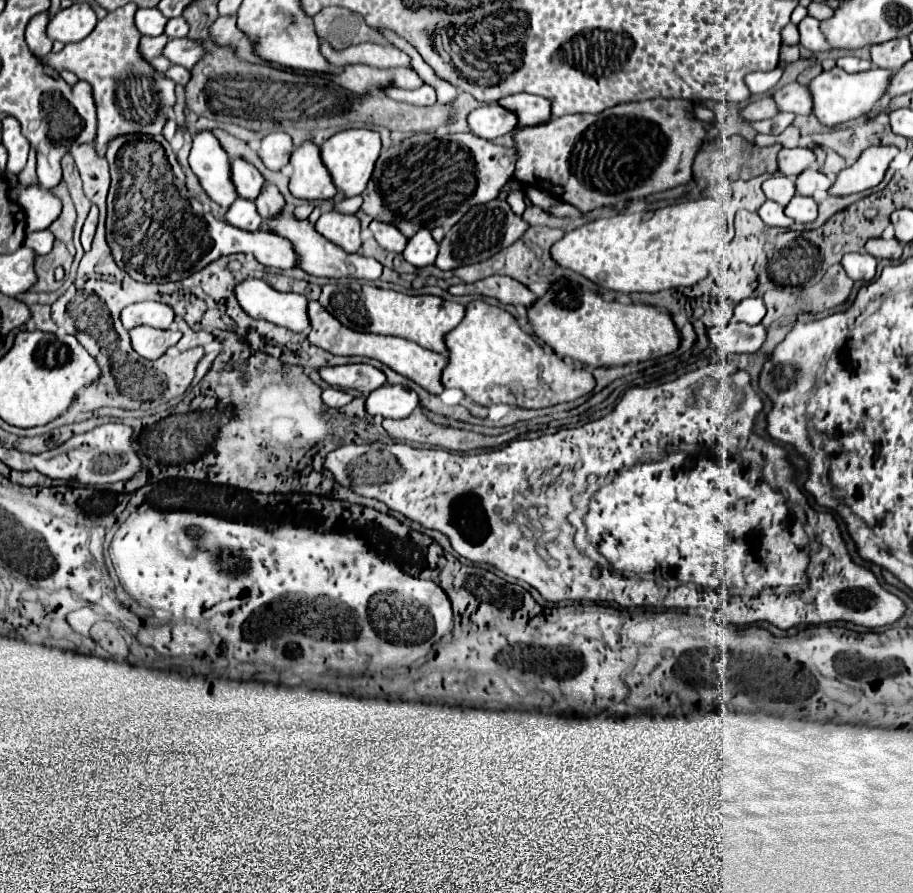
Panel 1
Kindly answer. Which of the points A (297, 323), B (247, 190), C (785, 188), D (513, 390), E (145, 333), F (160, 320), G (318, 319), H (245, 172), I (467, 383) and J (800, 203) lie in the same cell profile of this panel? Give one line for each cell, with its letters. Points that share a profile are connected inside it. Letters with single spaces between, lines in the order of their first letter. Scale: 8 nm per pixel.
A
B H
C
D I
E
F
G
J

